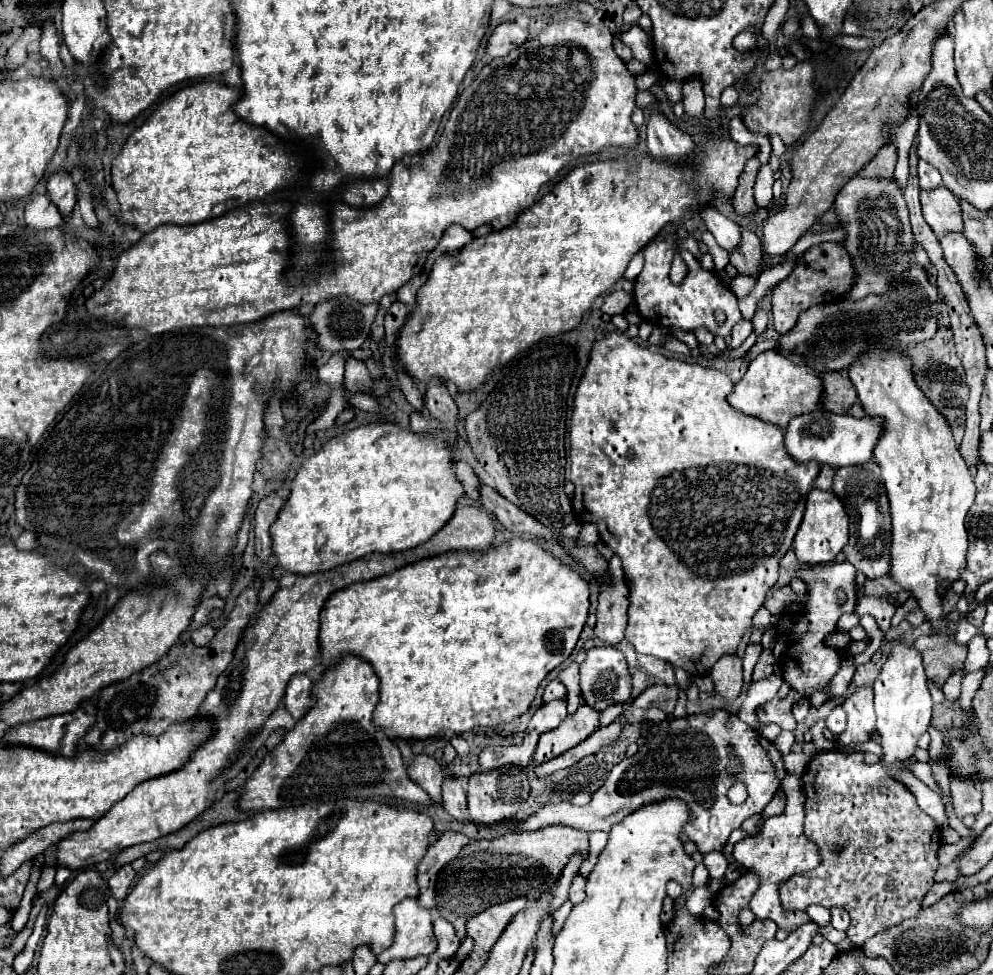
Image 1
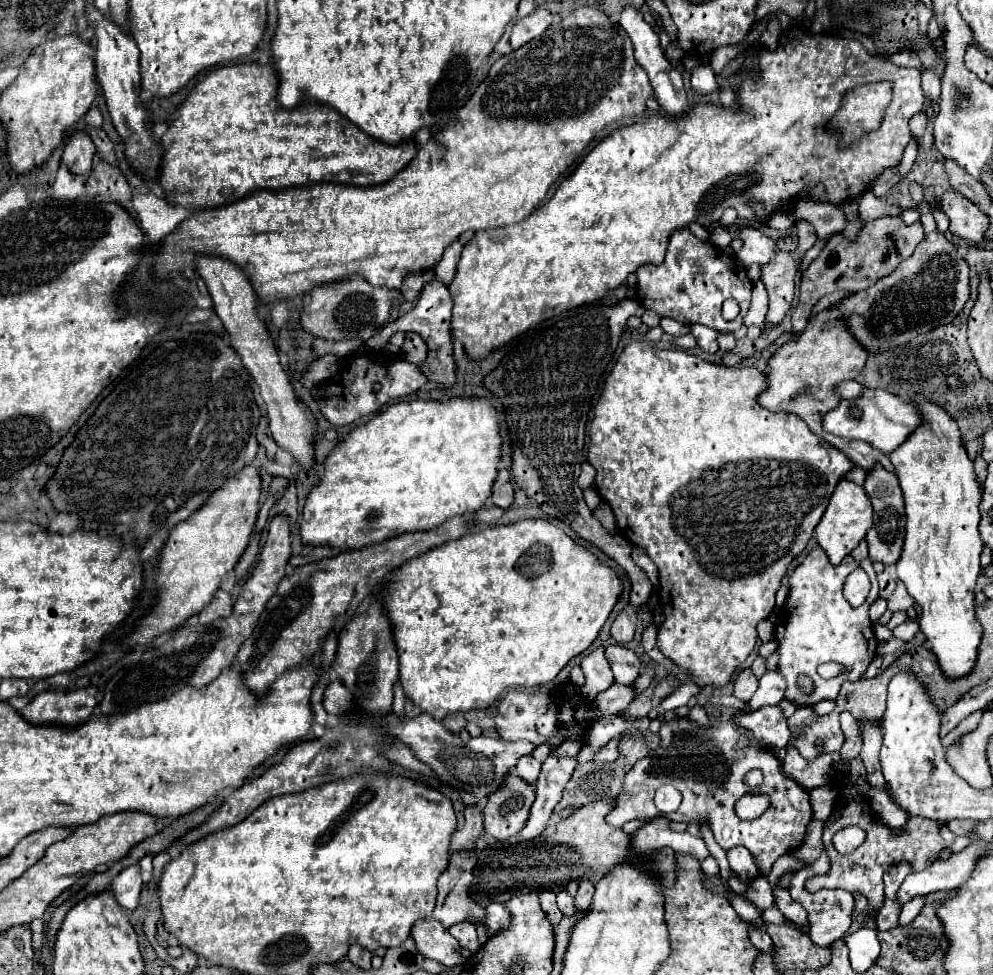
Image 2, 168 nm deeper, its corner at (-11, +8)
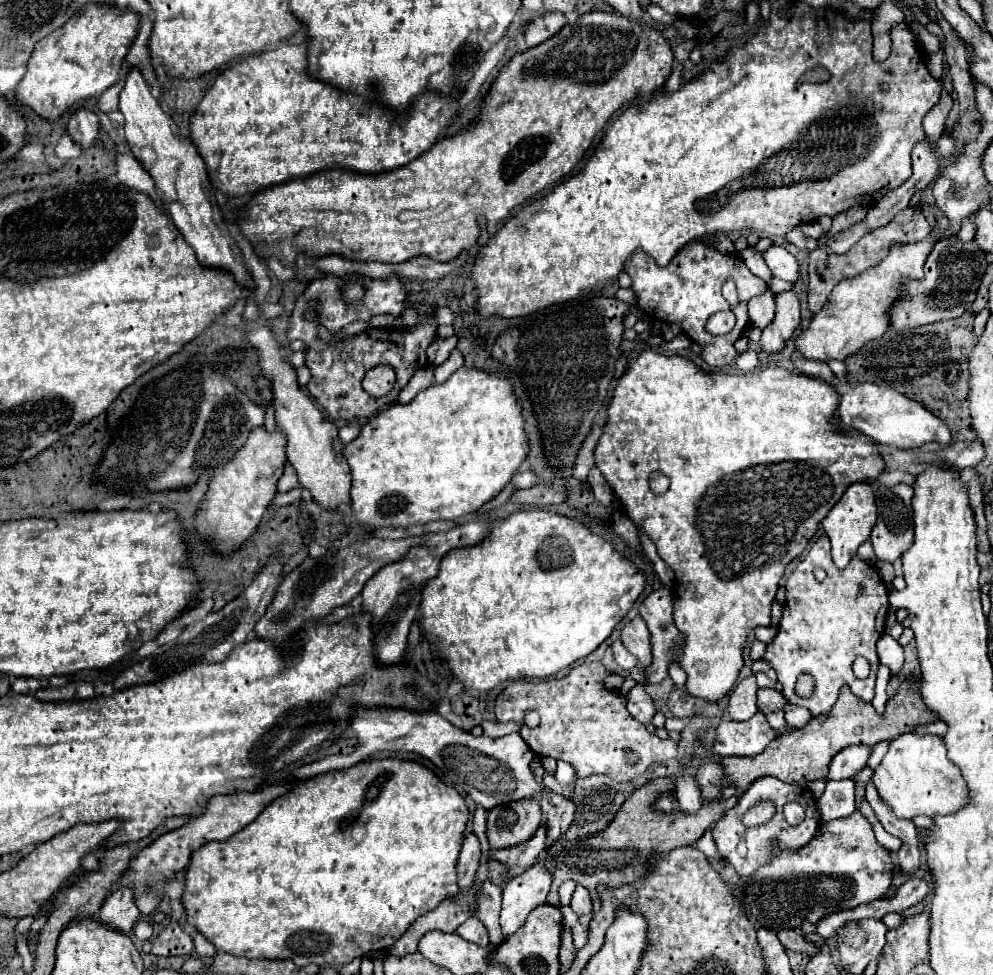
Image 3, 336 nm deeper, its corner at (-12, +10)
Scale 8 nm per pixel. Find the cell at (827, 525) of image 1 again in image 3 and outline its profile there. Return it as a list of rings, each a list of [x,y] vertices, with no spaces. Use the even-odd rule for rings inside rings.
[[[854,483],[846,489],[842,499],[832,507],[832,511],[824,517],[822,527],[832,543],[832,559],[836,567],[846,567],[850,559],[856,555],[858,547],[870,537],[870,531],[876,523],[876,503],[874,503],[874,491],[868,483]]]

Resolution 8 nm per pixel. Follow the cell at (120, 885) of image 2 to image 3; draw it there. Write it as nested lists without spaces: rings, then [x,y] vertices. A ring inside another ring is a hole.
[[[120,887],[110,893],[100,909],[100,923],[128,935],[136,925],[140,911],[134,905],[134,893],[130,887]]]

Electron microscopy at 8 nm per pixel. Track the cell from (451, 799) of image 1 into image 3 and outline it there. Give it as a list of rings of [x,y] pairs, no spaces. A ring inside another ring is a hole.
[[[468,833],[464,837],[464,845],[458,857],[458,865],[456,865],[456,877],[458,877],[458,887],[462,891],[468,891],[474,883],[474,875],[480,863],[480,843],[474,837],[474,833]]]

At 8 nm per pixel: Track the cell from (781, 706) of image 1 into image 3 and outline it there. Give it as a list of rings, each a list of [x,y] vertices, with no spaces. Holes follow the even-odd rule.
[[[760,711],[750,718],[750,721],[742,723],[722,720],[716,729],[712,753],[716,753],[718,757],[758,755],[774,737],[774,729],[768,725],[765,714]]]

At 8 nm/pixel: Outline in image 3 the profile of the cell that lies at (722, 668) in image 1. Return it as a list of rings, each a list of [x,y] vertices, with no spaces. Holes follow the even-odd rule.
[[[754,675],[742,679],[734,687],[734,691],[730,693],[730,707],[728,707],[732,721],[748,721],[758,711],[756,691],[758,691],[758,685],[756,685]]]

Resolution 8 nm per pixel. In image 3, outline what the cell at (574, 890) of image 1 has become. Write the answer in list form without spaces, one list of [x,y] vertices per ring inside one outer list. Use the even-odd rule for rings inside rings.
[[[578,885],[574,895],[572,895],[572,901],[570,901],[570,907],[576,915],[588,915],[592,913],[592,899],[590,899],[590,893],[586,887]]]

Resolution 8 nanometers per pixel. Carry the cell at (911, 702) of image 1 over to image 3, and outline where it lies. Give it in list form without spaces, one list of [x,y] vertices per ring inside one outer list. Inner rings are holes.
[[[908,731],[892,739],[888,753],[884,755],[882,763],[874,769],[872,783],[880,799],[900,819],[914,819],[918,815],[948,815],[958,811],[968,801],[966,783],[958,767],[946,757],[942,737],[936,735],[920,737]]]

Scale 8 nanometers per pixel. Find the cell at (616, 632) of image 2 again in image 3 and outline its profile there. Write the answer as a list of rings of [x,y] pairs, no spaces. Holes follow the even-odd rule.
[[[638,615],[622,629],[622,643],[624,647],[638,659],[642,669],[648,669],[652,663],[652,647],[650,647],[650,633],[646,621]]]

